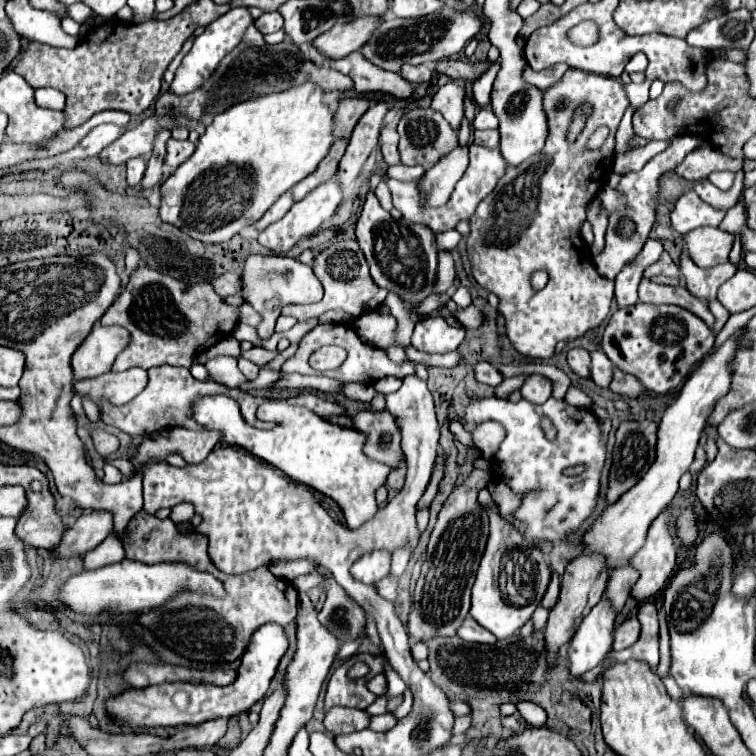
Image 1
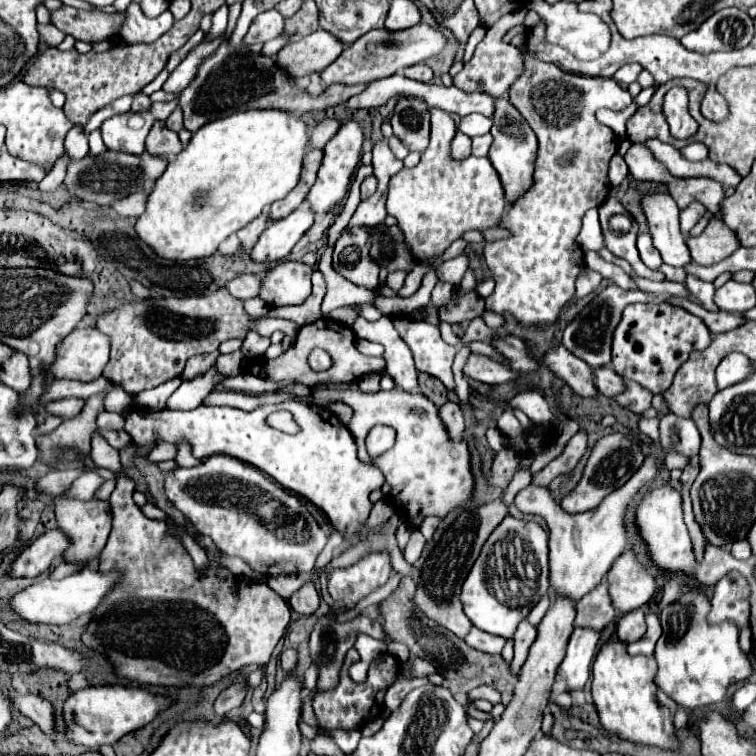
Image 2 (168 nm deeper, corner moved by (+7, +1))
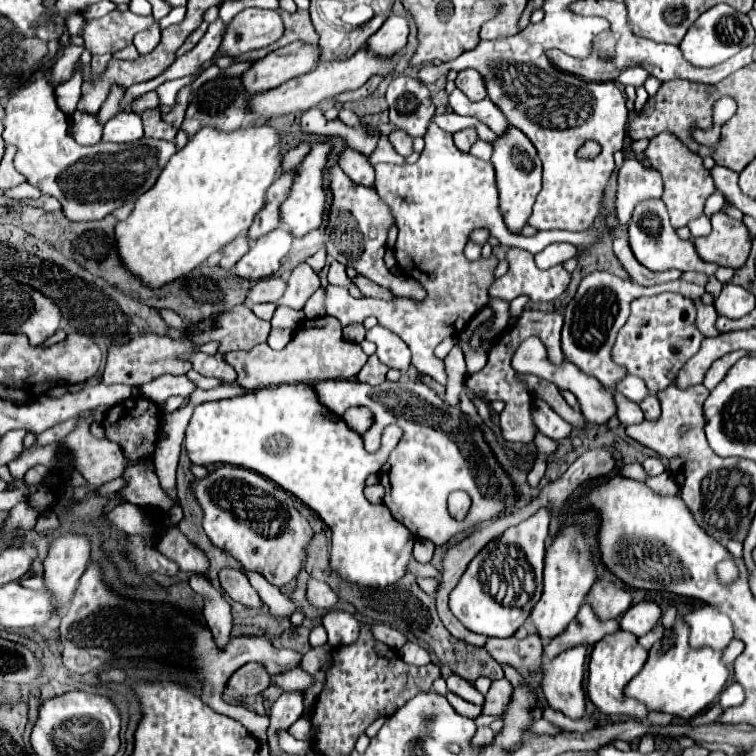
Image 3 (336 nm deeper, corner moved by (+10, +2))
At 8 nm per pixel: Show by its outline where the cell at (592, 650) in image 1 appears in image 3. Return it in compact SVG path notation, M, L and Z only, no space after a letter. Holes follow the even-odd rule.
M580 644L564 650L556 658L546 660L540 684L550 708L560 710L572 720L584 716L584 662L586 646Z

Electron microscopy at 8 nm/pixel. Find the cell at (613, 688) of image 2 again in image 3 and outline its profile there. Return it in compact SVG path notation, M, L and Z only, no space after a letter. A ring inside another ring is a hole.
M618 630L602 640L598 640L598 644L594 644L592 656L590 656L590 664L588 664L588 698L592 700L592 704L604 714L604 716L628 716L628 718L646 718L648 716L648 708L634 700L634 698L626 698L624 688L626 684L642 670L642 666L646 664L648 652L644 648L640 648L640 644L636 642L638 638L626 630Z

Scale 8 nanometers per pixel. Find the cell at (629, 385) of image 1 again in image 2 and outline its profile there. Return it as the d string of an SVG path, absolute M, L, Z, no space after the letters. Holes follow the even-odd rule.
M627 381L627 389L625 393L621 393L621 397L617 397L617 403L633 413L643 413L651 407L651 399L653 395L645 387Z

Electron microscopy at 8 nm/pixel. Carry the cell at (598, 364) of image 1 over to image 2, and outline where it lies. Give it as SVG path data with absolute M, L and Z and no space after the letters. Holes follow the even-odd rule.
M613 367L605 369L595 369L595 387L599 389L601 395L605 397L617 397L619 393L625 391L625 379L619 377Z

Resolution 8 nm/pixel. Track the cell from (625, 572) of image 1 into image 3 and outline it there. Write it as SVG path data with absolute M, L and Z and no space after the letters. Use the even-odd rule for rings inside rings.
M586 602L578 610L576 620L572 620L562 634L558 634L556 638L552 638L548 642L548 646L544 648L544 656L546 658L554 658L562 650L568 650L572 646L578 646L578 644L594 644L600 638L616 632L618 628L620 628L618 626L618 620L600 620L596 616L596 612L592 612L592 606Z

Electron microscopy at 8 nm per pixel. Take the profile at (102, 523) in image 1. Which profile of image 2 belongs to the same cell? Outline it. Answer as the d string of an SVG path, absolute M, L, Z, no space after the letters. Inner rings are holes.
M47 531L39 535L29 547L25 547L25 551L11 563L7 577L37 577L55 565L67 547L69 539L63 531Z

